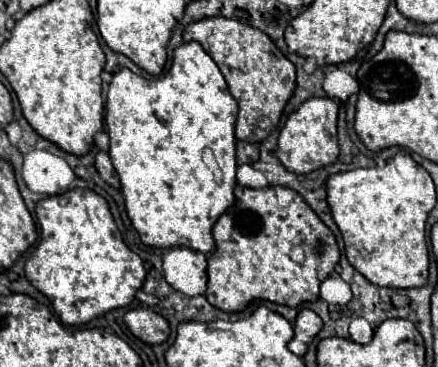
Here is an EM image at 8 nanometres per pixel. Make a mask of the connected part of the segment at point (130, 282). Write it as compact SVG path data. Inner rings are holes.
M70 189L62 195L38 201L36 217L40 223L40 245L26 261L26 279L52 301L52 307L64 325L84 325L98 315L132 303L136 291L144 283L146 271L142 259L124 243L104 197L90 189Z

